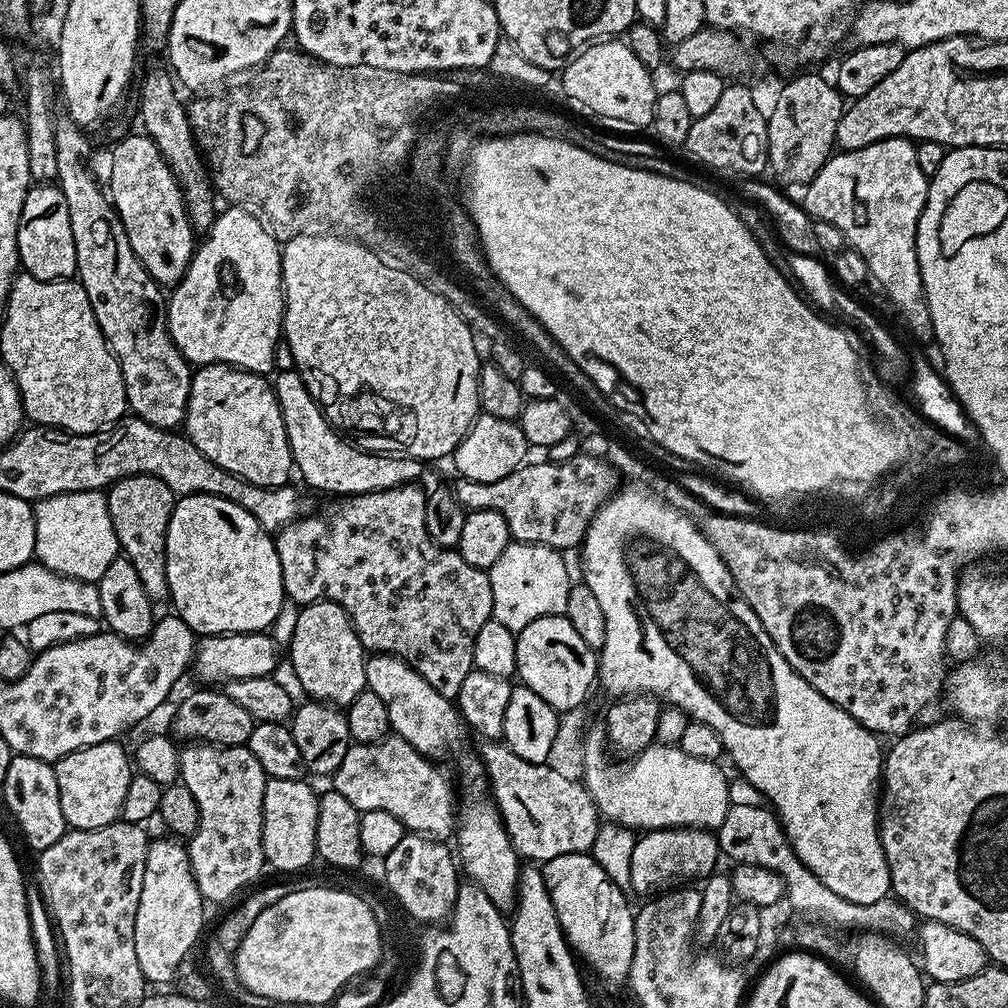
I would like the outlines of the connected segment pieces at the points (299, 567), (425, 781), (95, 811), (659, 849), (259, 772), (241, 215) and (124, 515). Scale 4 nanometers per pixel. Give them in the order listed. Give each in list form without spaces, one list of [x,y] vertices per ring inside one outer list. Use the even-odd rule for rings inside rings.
[[[419,483],[403,484],[390,490],[378,490],[367,492],[357,496],[345,496],[337,499],[324,512],[324,520],[320,516],[305,514],[297,519],[295,524],[287,524],[275,533],[276,553],[282,566],[282,582],[284,583],[284,595],[291,603],[297,606],[305,604],[317,604],[319,600],[329,600],[346,610],[354,630],[358,634],[360,644],[372,654],[384,652],[388,656],[397,656],[408,663],[411,668],[418,670],[438,694],[442,694],[447,700],[455,701],[460,693],[462,682],[466,682],[466,674],[474,670],[472,659],[474,658],[474,638],[478,638],[478,630],[486,626],[486,622],[493,619],[492,614],[492,591],[490,590],[490,578],[483,568],[470,566],[466,558],[460,556],[459,551],[451,548],[440,548],[430,538],[426,528],[426,502],[428,497],[425,489],[420,489]]]
[[[389,734],[383,740],[374,744],[353,743],[346,750],[346,758],[342,758],[342,766],[334,774],[334,790],[350,802],[359,812],[370,810],[386,810],[386,814],[394,814],[404,823],[405,829],[412,834],[423,834],[433,838],[448,838],[453,835],[458,824],[458,800],[454,795],[454,784],[448,781],[448,776],[439,768],[439,763],[423,756],[410,742],[400,736]]]
[[[107,740],[98,746],[86,746],[77,752],[66,754],[55,761],[58,778],[58,798],[62,798],[64,823],[69,829],[94,830],[120,819],[122,802],[126,802],[126,790],[134,774],[130,752],[116,740]]]
[[[653,828],[645,831],[634,846],[634,854],[630,858],[631,891],[641,892],[644,898],[648,898],[653,894],[703,881],[717,871],[716,863],[719,860],[722,860],[719,842],[707,828]]]
[[[196,742],[180,753],[180,780],[194,794],[200,811],[200,825],[186,847],[198,890],[209,905],[224,904],[231,896],[239,897],[247,884],[257,883],[260,871],[266,868],[262,822],[269,779],[247,746]]]
[[[235,206],[225,209],[199,241],[186,274],[167,297],[168,329],[189,365],[231,364],[268,374],[284,330],[282,248],[254,214]]]
[[[127,476],[111,485],[106,495],[119,551],[127,556],[134,570],[138,570],[138,578],[142,578],[142,590],[146,590],[148,597],[153,602],[167,601],[166,532],[178,499],[176,493],[166,486],[166,482],[153,476]]]

